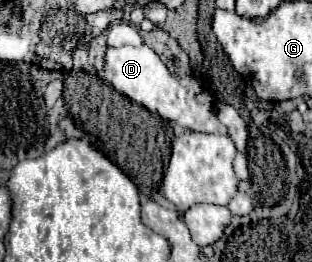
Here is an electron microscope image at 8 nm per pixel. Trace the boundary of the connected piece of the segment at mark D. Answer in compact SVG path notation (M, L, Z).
M147 45L141 47L109 47L105 55L105 81L113 85L119 93L127 95L131 101L143 105L147 111L161 115L167 121L181 125L183 129L227 135L227 127L213 113L213 95L211 91L193 75L177 77L173 75L161 57Z

